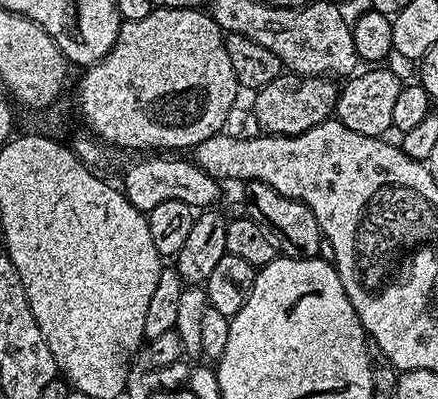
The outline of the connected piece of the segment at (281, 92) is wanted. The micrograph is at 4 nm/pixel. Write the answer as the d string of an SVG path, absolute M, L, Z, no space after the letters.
M287 71L254 94L251 108L260 130L269 135L289 137L328 120L336 108L338 92L338 84L330 78L307 77Z

